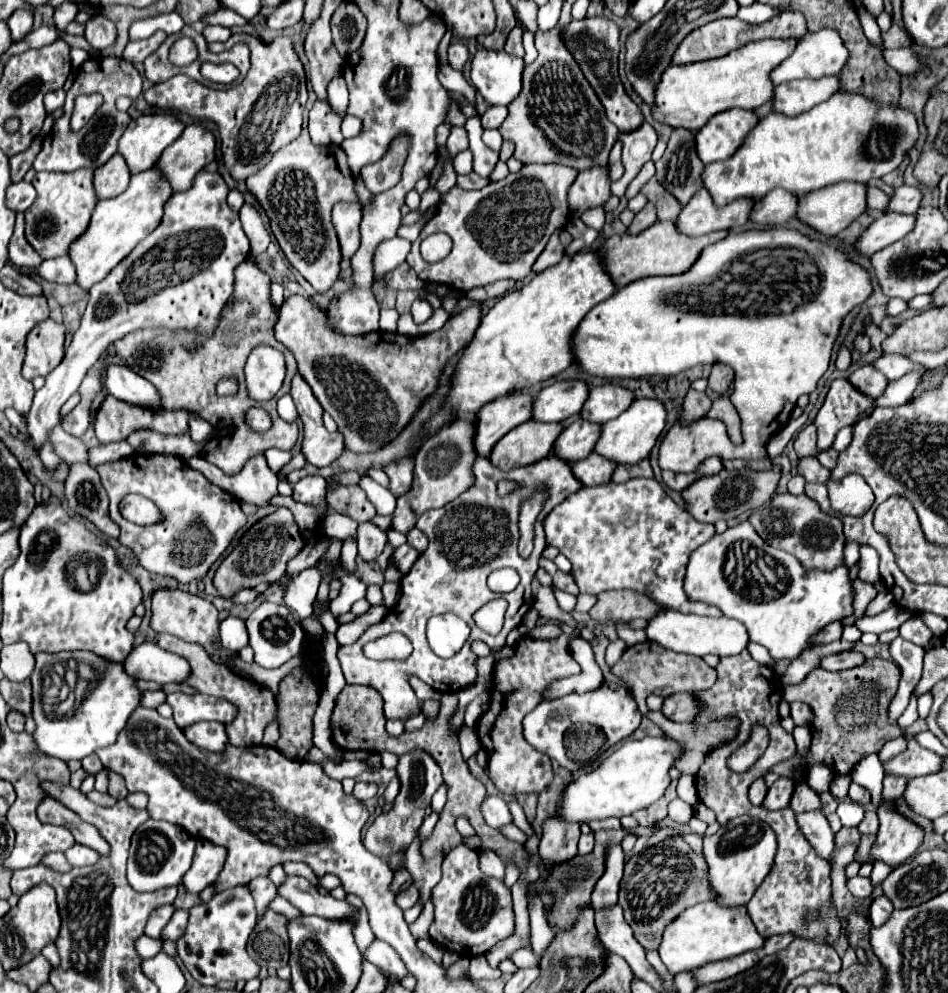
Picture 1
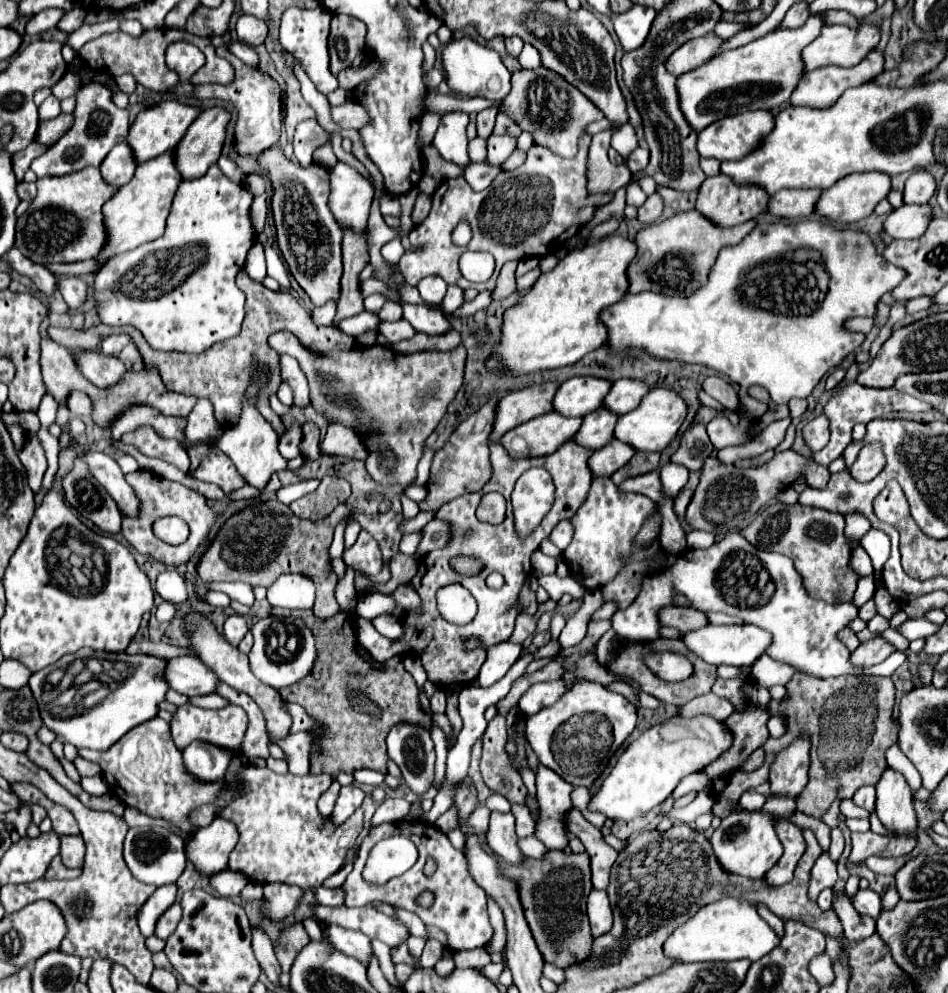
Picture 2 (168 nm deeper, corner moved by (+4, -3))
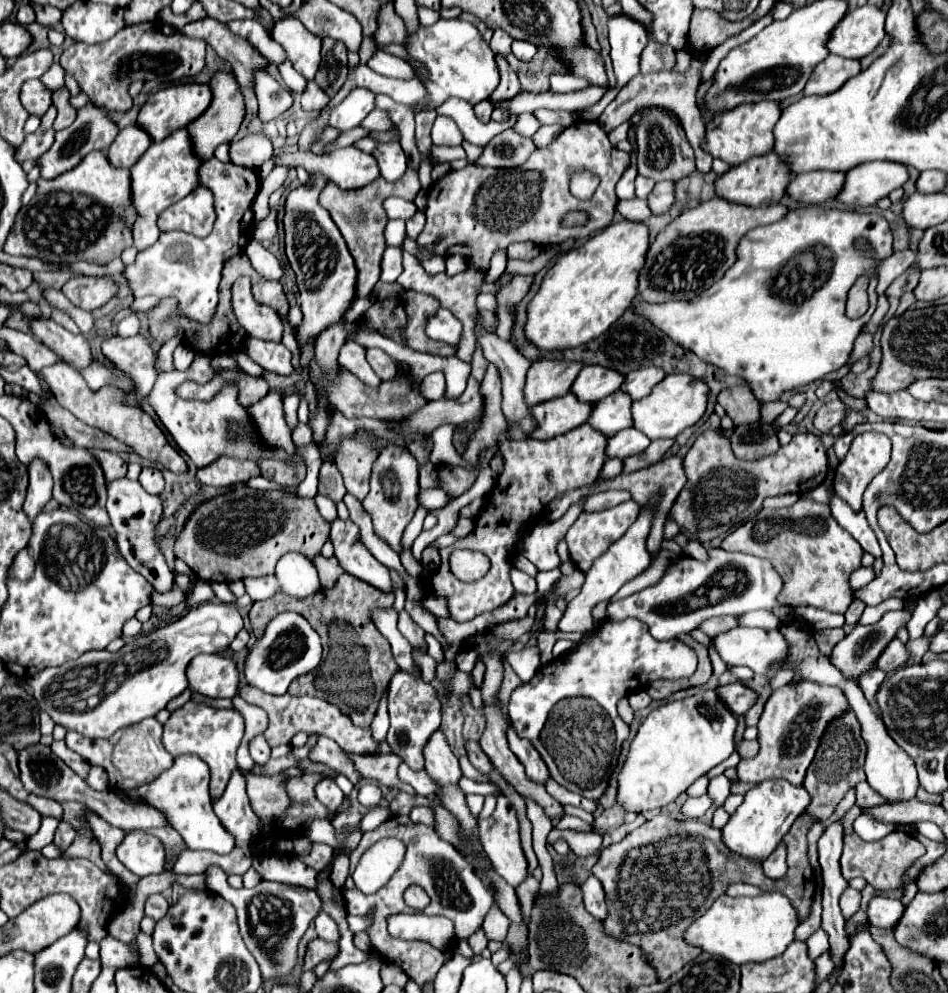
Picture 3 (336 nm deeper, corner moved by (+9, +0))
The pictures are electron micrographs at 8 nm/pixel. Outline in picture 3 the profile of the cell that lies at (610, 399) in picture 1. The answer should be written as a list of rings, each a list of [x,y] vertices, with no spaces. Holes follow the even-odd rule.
[[[641,368],[641,370],[633,370],[627,374],[621,390],[625,390],[627,394],[631,394],[633,400],[645,398],[647,394],[651,394],[653,386],[659,384],[667,374],[663,374],[661,368]]]

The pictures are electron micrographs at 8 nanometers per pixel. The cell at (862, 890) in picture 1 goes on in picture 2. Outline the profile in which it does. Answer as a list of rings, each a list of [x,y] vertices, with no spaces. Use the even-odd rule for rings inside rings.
[[[858,889],[858,893],[852,897],[852,903],[862,915],[870,915],[876,919],[880,913],[880,895],[872,889]]]

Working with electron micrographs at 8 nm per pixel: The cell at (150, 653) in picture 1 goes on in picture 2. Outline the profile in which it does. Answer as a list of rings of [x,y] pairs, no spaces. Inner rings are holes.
[[[196,657],[168,659],[160,677],[170,685],[170,689],[188,697],[212,693],[218,683],[218,677]]]

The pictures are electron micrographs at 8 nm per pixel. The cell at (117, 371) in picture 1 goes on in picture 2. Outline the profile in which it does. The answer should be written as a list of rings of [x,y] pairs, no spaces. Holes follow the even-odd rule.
[[[80,351],[76,355],[76,363],[80,365],[82,375],[100,389],[116,385],[126,373],[126,365],[118,357],[104,357],[94,351]]]

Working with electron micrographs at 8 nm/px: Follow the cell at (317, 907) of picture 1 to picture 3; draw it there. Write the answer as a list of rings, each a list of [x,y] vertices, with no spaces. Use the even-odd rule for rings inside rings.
[[[423,912],[397,914],[389,920],[389,934],[401,940],[429,942],[437,950],[449,950],[455,942],[453,922],[443,916],[427,916]]]

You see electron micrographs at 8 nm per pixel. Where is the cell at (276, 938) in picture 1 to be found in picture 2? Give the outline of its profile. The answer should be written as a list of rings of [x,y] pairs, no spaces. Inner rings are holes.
[[[292,923],[290,927],[286,927],[278,939],[278,943],[274,943],[274,953],[278,957],[278,963],[282,967],[284,973],[290,971],[290,965],[294,963],[298,951],[310,941],[308,933],[304,931],[304,927],[300,923]]]

